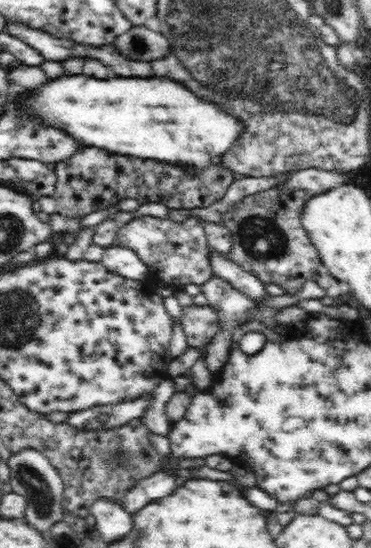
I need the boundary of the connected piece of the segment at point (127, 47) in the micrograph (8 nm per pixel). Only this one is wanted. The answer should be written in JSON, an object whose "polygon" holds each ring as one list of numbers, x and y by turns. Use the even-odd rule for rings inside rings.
{"polygon":[[132,26,114,42,117,52,133,61,155,61,168,56,169,41,161,32,143,26]]}

